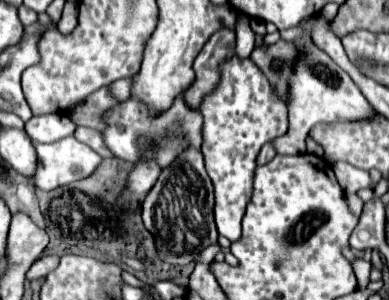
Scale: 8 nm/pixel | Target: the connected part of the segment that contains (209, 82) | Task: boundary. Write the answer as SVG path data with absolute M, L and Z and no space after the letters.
M222 28L212 38L208 38L208 42L194 60L196 80L184 92L188 108L200 110L204 96L208 96L220 82L220 64L230 60L230 56L234 54L234 46L236 46L236 34L228 28Z

